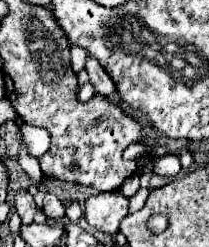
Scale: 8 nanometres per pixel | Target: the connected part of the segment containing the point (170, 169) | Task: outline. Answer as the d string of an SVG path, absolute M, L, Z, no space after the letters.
M164 155L164 157L154 157L152 173L160 177L176 177L182 171L180 159L176 155Z

